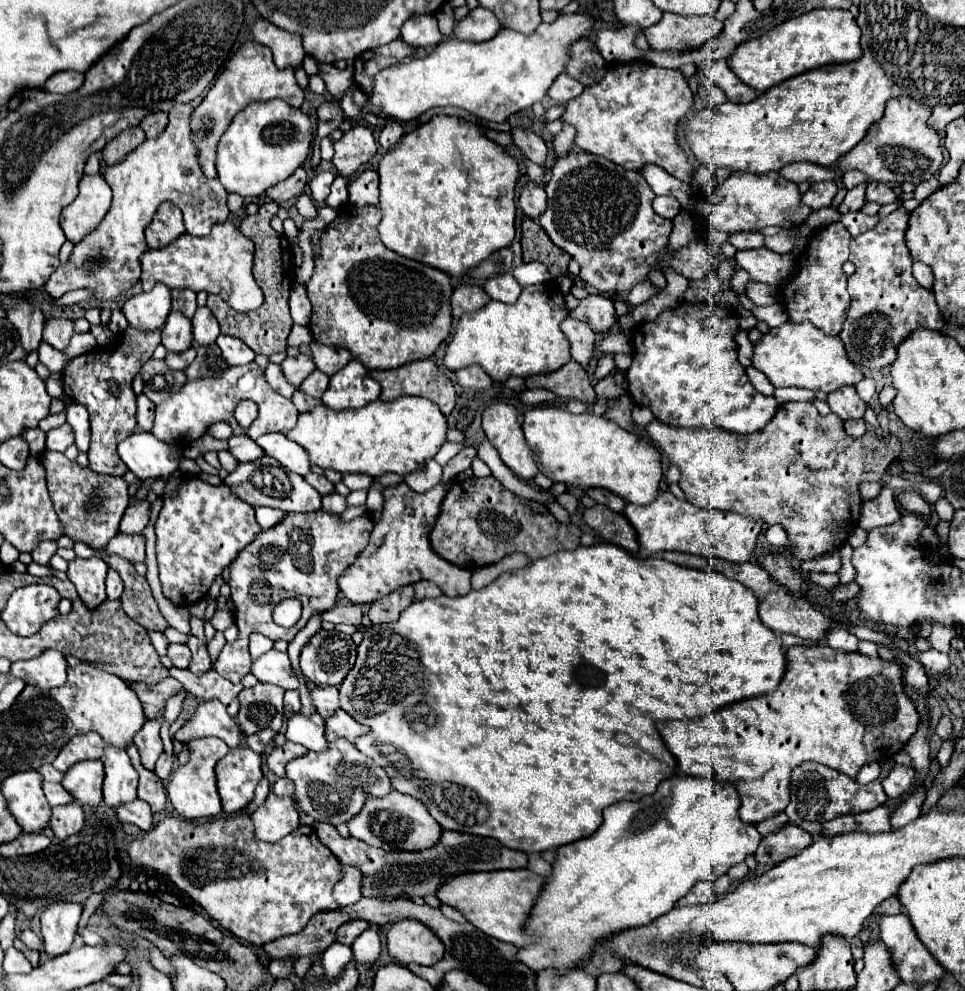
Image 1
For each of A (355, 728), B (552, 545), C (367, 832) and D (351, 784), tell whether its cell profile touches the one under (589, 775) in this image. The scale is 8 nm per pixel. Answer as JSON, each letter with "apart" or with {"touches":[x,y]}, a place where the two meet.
{"A":{"touches":[359,722]},"B":{"touches":[553,553]},"C":{"touches":[424,805]},"D":{"touches":[375,763]}}

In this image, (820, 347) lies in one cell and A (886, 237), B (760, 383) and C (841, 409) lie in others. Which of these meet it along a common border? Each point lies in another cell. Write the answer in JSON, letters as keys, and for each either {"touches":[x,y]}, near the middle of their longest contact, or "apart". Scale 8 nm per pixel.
{"A":{"touches":[848,354]},"B":{"touches":[764,375]},"C":{"touches":[841,387]}}

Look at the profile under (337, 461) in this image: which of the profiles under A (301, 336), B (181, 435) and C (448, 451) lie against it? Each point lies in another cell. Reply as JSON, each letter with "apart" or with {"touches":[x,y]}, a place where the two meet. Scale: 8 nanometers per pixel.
{"A":"apart","B":{"touches":[295,425]},"C":{"touches":[439,449]}}

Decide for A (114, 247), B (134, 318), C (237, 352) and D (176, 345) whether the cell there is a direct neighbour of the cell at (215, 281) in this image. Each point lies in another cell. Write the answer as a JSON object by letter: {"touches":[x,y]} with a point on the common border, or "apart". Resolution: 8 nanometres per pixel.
{"A":{"touches":[207,233]},"B":{"touches":[157,283]},"C":"apart","D":"apart"}

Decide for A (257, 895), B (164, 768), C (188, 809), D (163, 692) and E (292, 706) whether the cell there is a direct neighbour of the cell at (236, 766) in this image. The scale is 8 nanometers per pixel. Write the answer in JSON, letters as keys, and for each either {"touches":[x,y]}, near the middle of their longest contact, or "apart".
{"A":{"touches":[234,813]},"B":"apart","C":{"touches":[215,779]},"D":"apart","E":"apart"}

